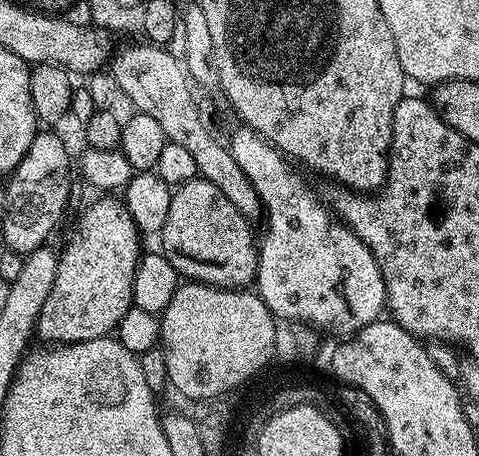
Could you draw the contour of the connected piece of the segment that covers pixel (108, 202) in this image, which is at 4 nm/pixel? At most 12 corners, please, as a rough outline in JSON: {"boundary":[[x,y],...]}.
{"boundary":[[112,196],[80,220],[36,334],[107,338],[133,306],[141,235]]}

